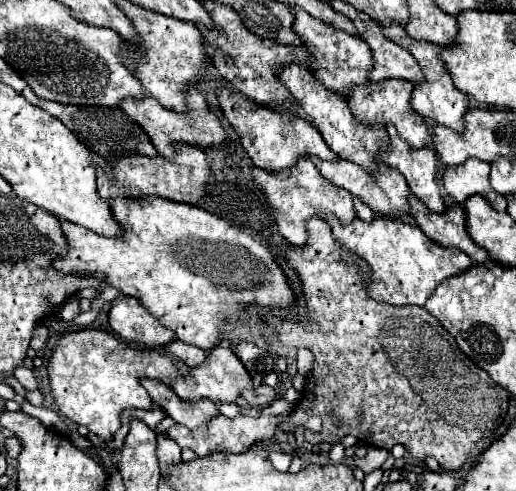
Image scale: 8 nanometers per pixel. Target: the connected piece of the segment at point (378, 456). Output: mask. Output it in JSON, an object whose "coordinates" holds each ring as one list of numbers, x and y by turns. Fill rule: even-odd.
{"coordinates":[[368,446,367,455,364,458,359,458,354,455,353,459,356,466,360,468,365,475,367,475,371,471,380,468,386,461,389,454,390,451,387,451,385,449]]}

